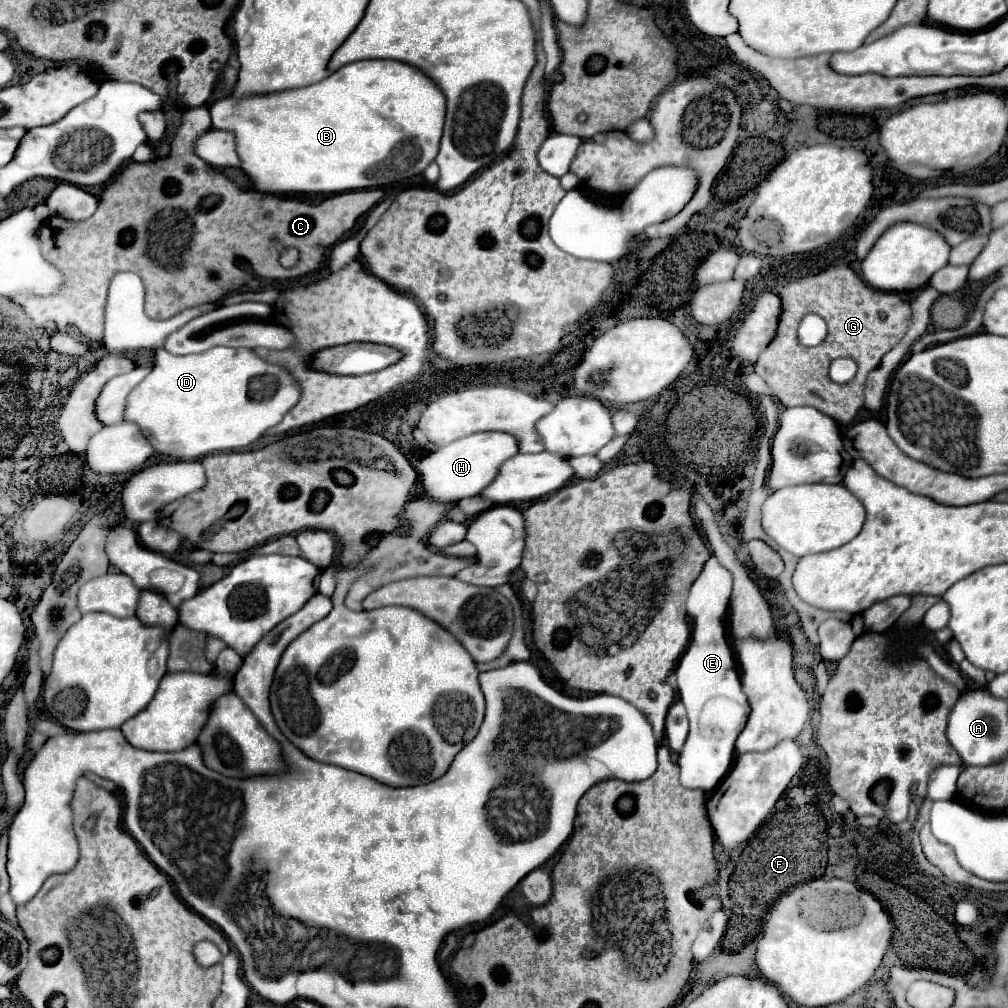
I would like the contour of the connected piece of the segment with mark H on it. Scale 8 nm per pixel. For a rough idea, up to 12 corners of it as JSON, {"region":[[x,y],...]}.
{"region":[[476,433],[418,461],[422,497],[456,503],[518,453],[508,433]]}

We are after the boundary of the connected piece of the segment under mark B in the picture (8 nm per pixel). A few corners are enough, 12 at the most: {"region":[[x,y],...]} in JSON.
{"region":[[378,59],[210,107],[258,193],[422,173],[446,97]]}

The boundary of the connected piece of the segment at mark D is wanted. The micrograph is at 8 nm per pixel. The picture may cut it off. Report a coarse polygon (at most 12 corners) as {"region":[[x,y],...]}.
{"region":[[250,349],[156,351],[126,397],[156,453],[238,451],[300,399]]}

